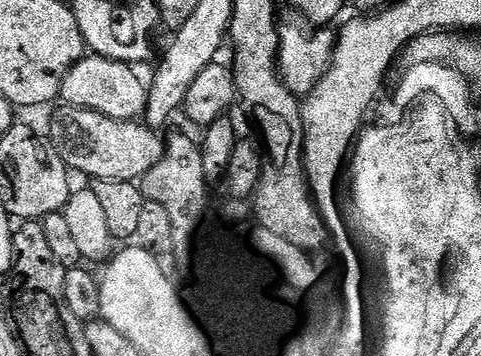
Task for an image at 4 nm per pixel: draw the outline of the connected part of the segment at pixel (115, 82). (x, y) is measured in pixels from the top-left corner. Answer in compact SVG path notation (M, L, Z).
M93 54L83 55L77 64L73 64L70 73L62 83L63 105L72 108L87 108L104 114L113 120L137 121L146 111L147 85L137 76L135 69L118 60L109 60Z

